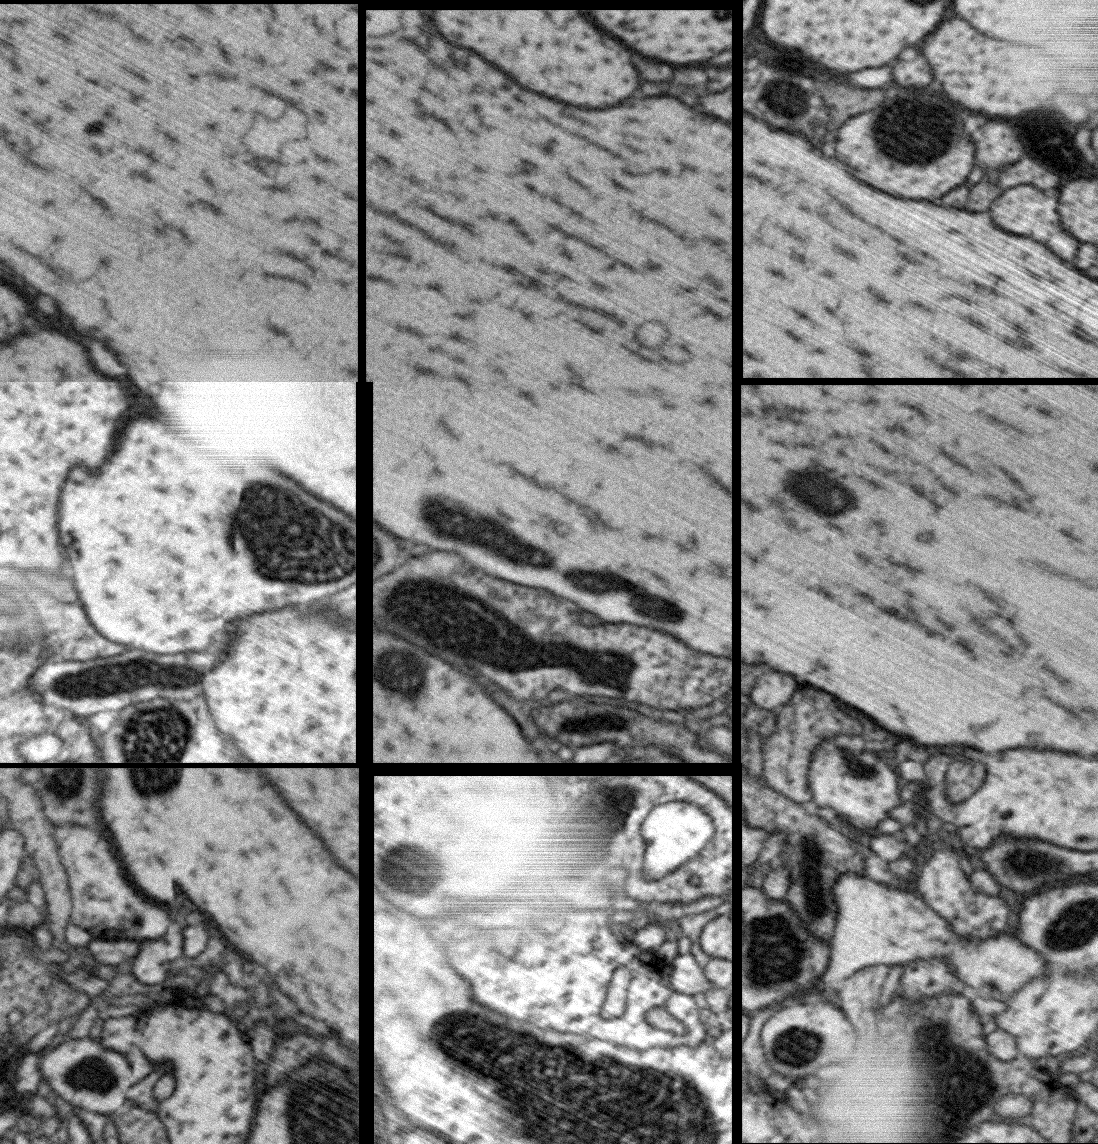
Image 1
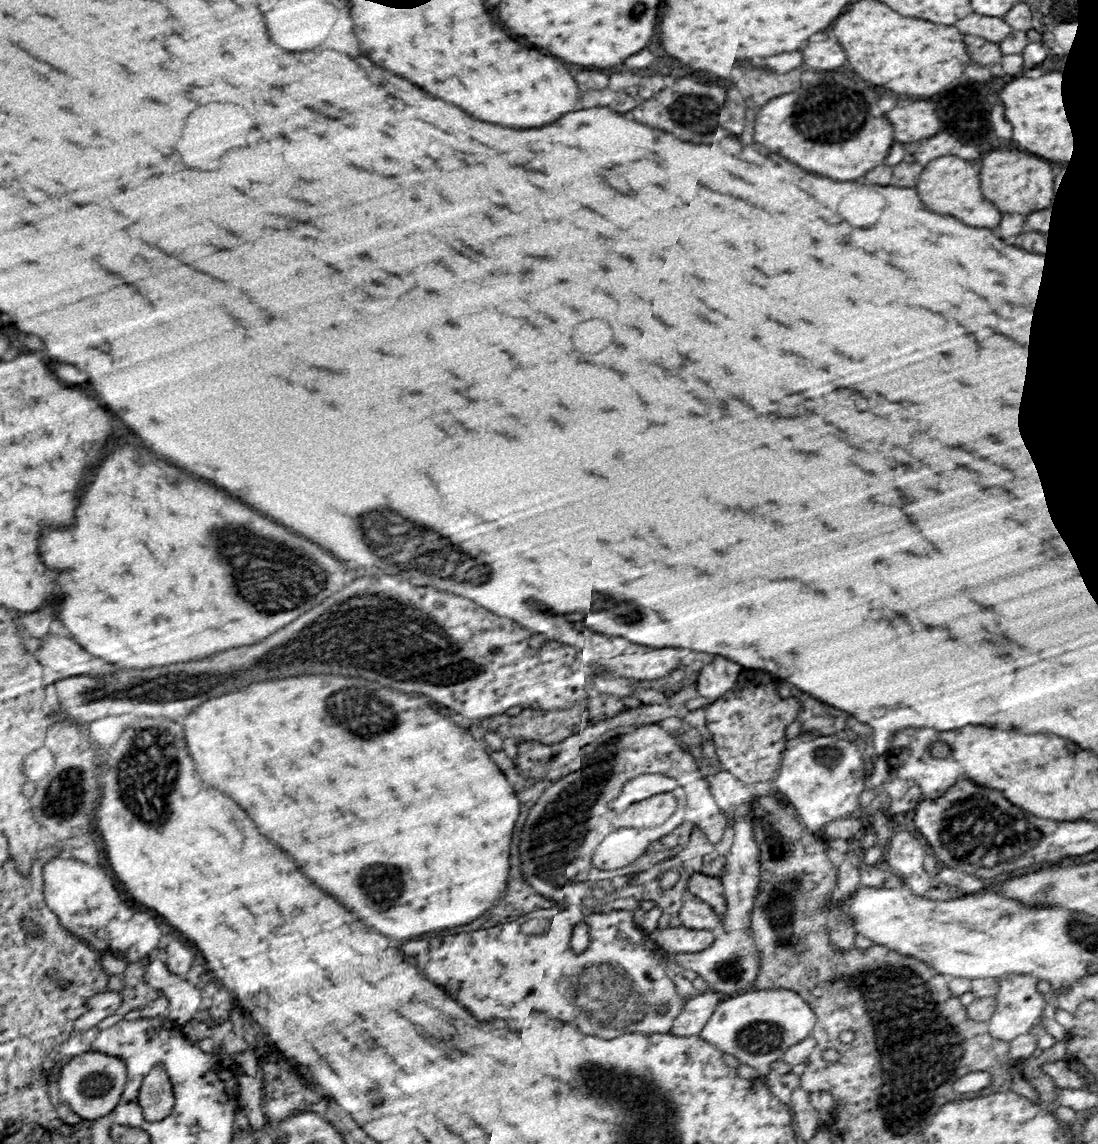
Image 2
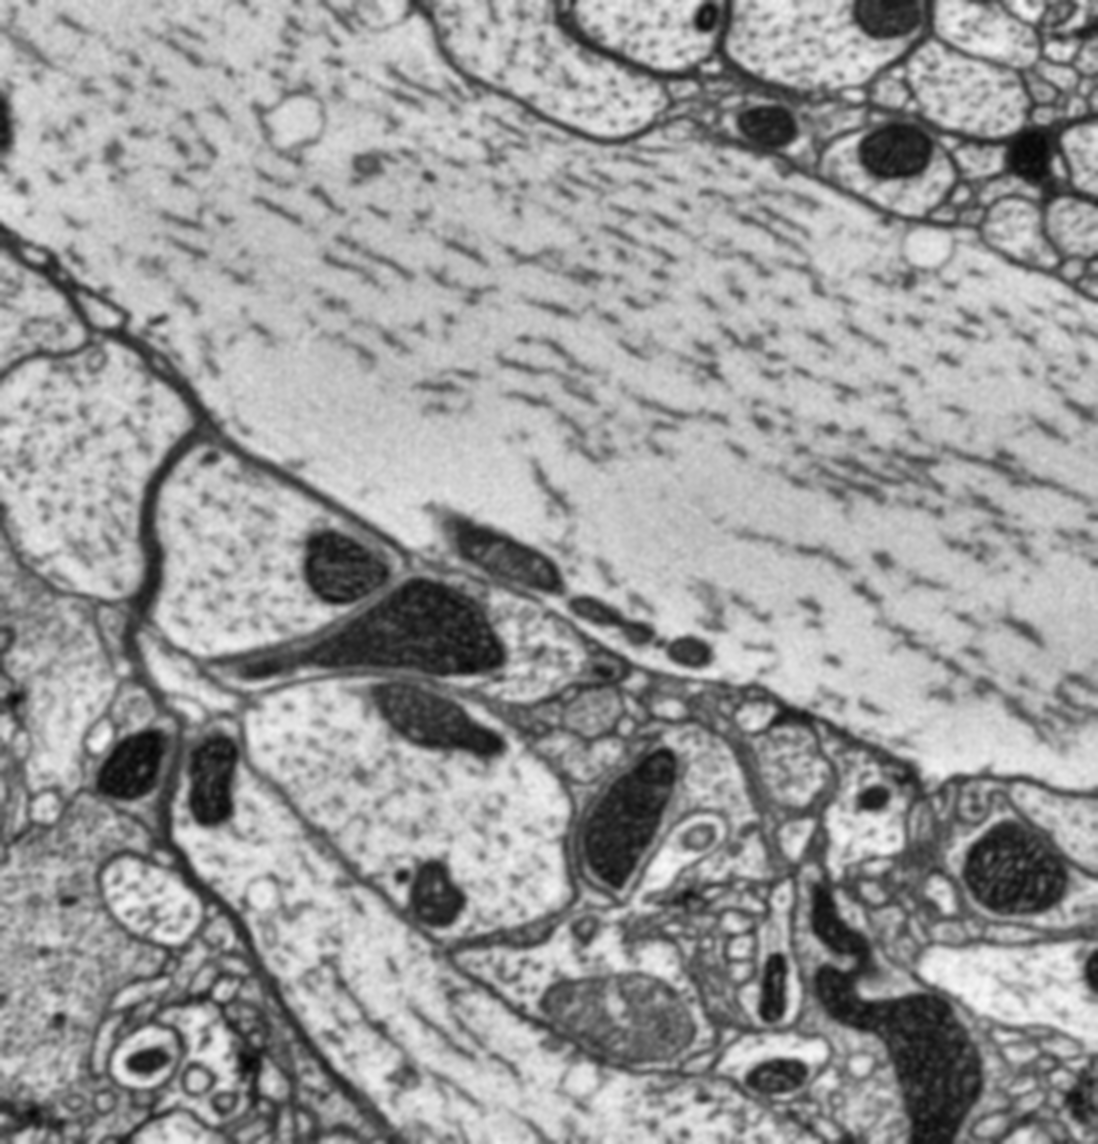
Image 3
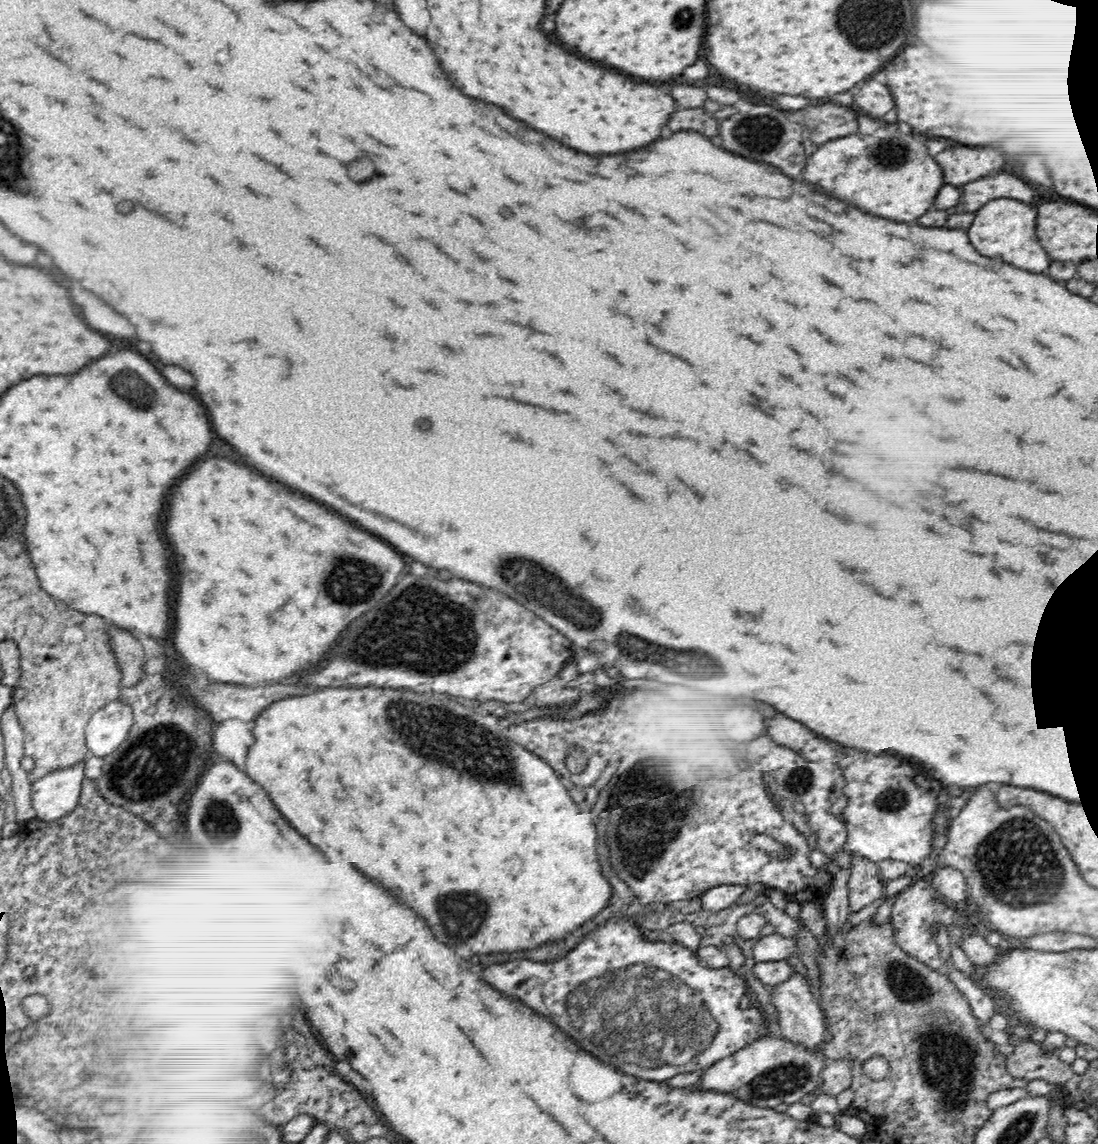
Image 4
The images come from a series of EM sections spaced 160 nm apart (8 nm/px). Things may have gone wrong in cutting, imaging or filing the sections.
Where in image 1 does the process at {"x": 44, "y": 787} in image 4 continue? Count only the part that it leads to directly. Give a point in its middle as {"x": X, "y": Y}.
{"x": 9, "y": 852}

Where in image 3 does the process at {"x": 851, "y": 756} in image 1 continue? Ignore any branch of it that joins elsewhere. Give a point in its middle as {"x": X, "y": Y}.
{"x": 877, "y": 828}

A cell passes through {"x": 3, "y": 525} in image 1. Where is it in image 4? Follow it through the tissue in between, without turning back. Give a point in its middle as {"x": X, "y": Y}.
{"x": 92, "y": 466}

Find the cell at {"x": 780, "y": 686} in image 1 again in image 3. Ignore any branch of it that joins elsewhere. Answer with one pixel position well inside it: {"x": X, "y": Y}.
{"x": 752, "y": 717}

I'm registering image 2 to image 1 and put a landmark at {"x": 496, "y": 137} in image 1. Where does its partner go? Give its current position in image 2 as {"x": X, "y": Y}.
{"x": 422, "y": 145}

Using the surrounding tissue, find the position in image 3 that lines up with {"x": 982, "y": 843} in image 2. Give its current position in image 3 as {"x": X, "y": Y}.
{"x": 1014, "y": 885}

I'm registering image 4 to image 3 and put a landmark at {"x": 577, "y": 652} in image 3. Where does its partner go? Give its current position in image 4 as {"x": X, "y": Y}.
{"x": 567, "y": 654}

